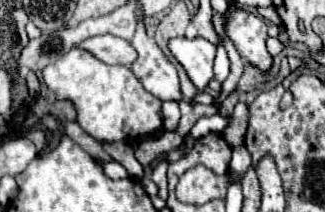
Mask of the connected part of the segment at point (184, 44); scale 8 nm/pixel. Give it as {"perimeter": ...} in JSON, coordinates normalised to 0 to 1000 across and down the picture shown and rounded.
{"perimeter":[[[532,179],[520,198],[520,236],[538,283],[569,321],[588,387],[618,425],[655,368],[655,274],[662,208],[631,179]]]}

